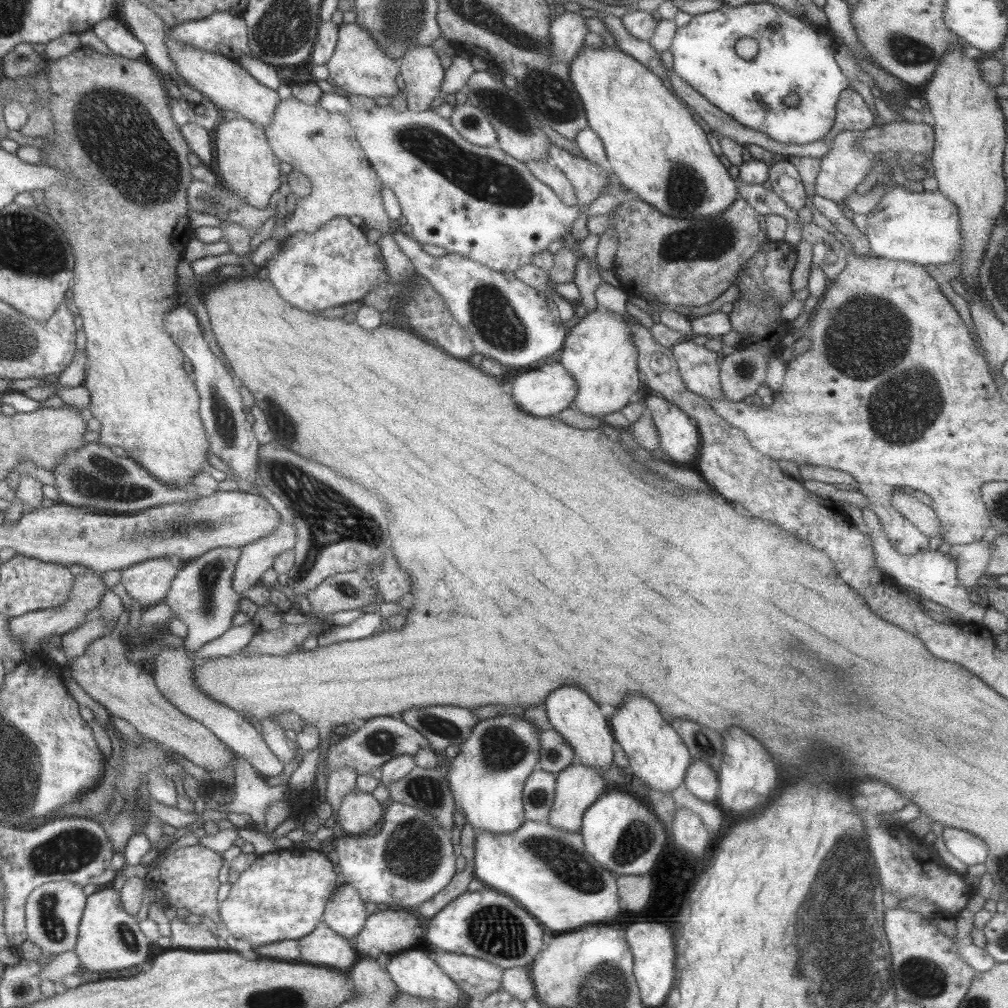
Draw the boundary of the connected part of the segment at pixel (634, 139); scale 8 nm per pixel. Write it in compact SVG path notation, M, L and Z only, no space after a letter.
M602 45L598 48L585 46L574 60L571 60L569 64L570 78L572 85L576 89L576 93L580 95L580 99L583 102L584 109L586 110L588 127L592 127L594 132L597 132L597 136L602 140L605 147L607 159L609 160L610 169L614 171L617 178L621 180L622 184L632 189L640 199L650 206L654 206L662 214L670 216L670 218L678 220L690 220L692 218L714 218L714 216L720 216L722 212L726 212L730 208L730 204L734 202L734 199L738 198L738 179L734 179L729 170L720 162L718 156L714 154L712 148L708 142L708 134L700 127L700 124L692 118L692 114L688 112L687 106L678 98L676 94L670 92L666 86L664 86L664 79L658 77L654 72L651 72L647 66L644 66L641 62L638 62L632 55L626 54L619 48Z

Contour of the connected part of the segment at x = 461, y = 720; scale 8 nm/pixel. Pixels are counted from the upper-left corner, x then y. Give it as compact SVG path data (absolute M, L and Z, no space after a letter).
M454 705L409 708L399 717L429 740L431 748L441 751L451 744L461 745L480 720L471 709Z

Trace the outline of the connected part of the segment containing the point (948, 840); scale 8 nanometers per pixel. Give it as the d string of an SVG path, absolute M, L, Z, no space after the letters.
M943 826L942 836L945 846L964 864L974 866L986 862L989 846L978 836L959 828Z

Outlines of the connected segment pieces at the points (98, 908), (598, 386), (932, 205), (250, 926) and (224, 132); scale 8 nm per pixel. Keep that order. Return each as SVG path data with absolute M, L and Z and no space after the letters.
M112 887L87 896L75 951L81 962L81 972L110 972L144 964L150 956L150 942L142 932L137 917L128 914L123 907L121 892Z
M604 309L588 311L566 336L560 363L576 379L578 394L572 407L582 414L601 420L606 414L619 411L628 404L628 398L643 388L638 368L638 347L631 334L630 315L622 316Z
M896 185L867 217L867 238L873 256L922 265L953 263L961 256L963 236L958 208L939 190L914 192Z
M291 846L278 848L276 851L257 856L254 862L242 872L238 880L231 886L226 900L220 903L220 917L224 927L234 938L247 940L252 947L279 940L300 940L323 921L328 899L340 883L337 867L322 851L309 849L306 846L300 849Z
M235 116L216 127L214 134L221 183L236 191L246 203L255 208L268 208L270 197L280 186L281 161L274 155L265 130L254 126L247 118Z

